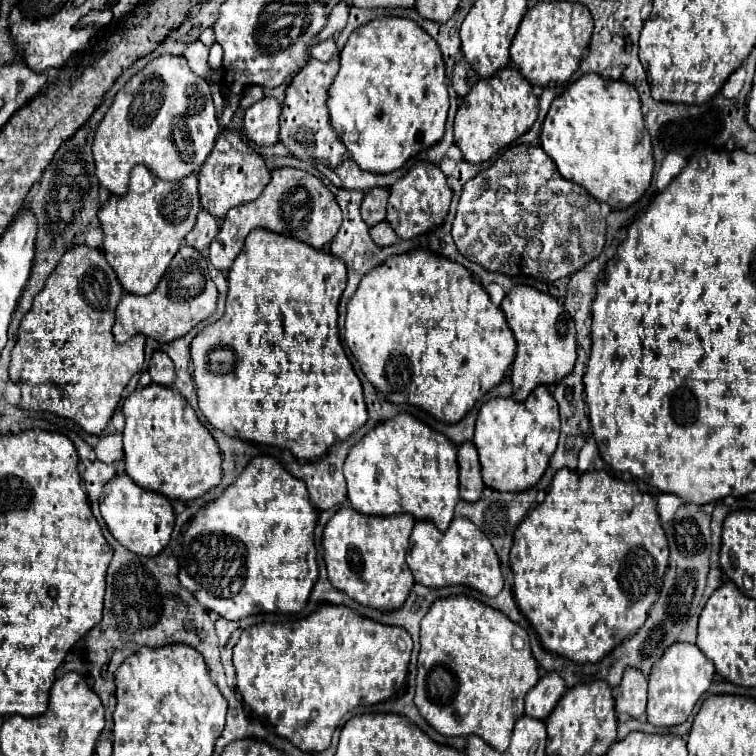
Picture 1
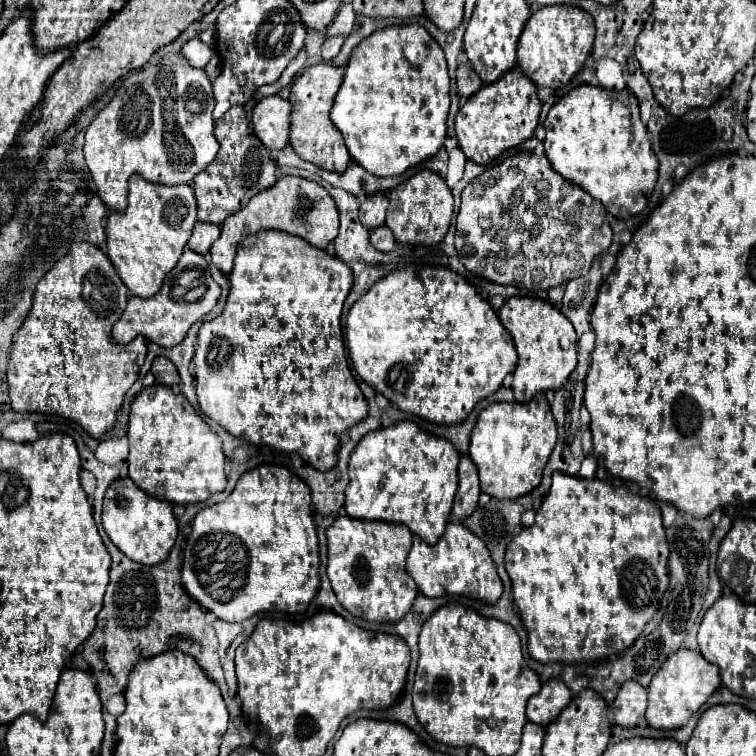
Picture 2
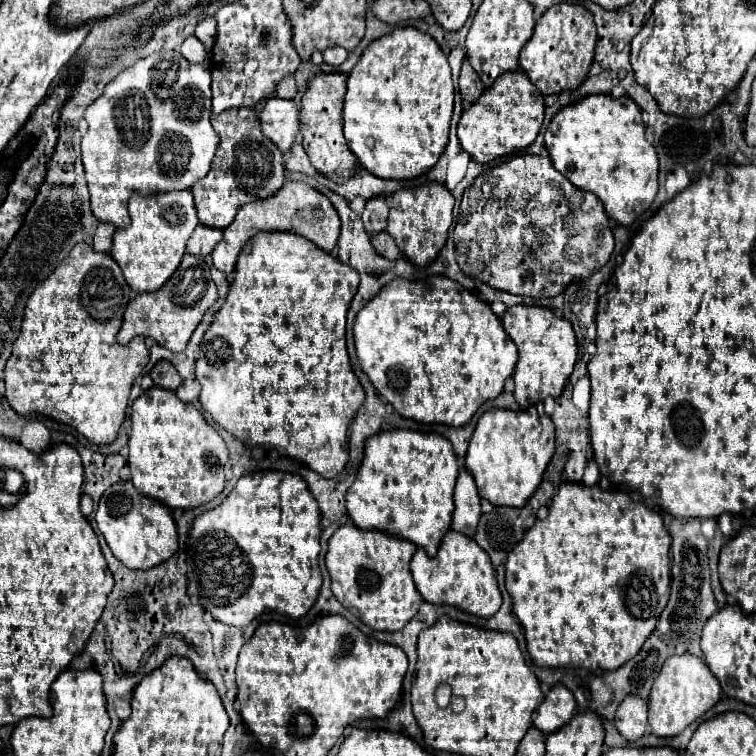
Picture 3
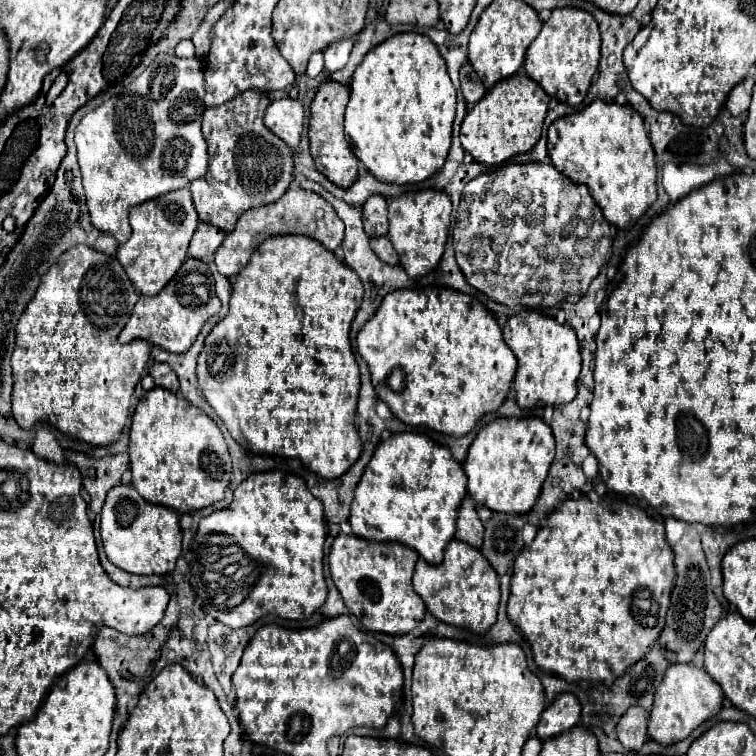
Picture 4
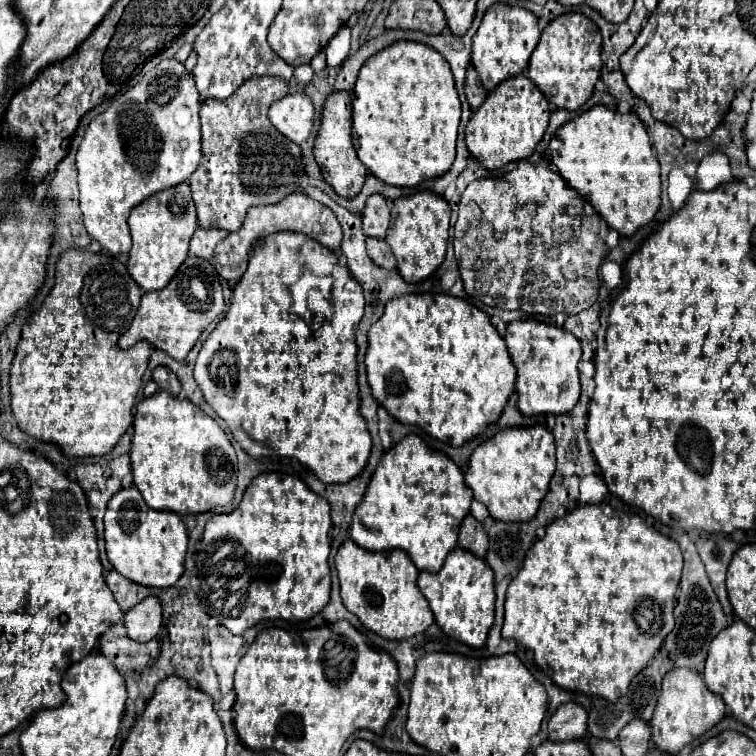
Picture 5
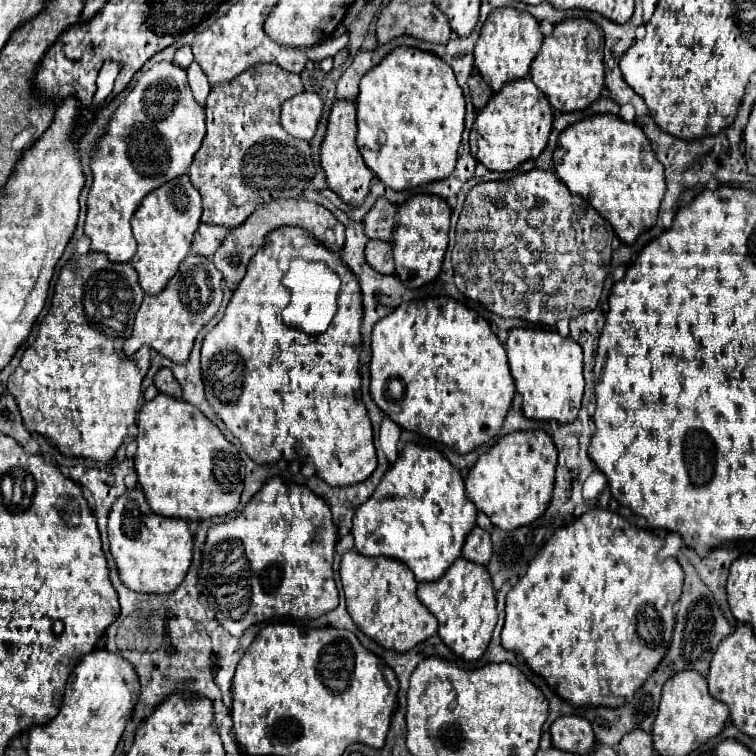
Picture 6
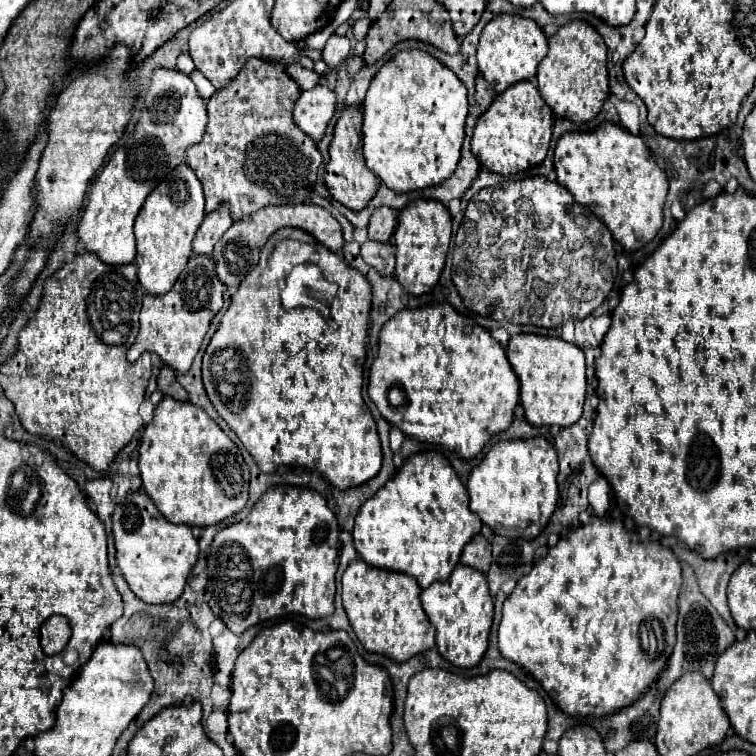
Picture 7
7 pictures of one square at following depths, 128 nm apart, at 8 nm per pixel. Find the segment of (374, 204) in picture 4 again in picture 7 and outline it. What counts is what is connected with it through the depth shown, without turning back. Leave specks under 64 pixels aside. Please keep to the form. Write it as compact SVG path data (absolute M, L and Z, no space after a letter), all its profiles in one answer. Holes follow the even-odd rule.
M388 206L376 208L376 212L372 212L370 224L368 224L370 240L388 242L392 238L392 234L394 234L396 222L398 222L398 212L394 208L388 208Z

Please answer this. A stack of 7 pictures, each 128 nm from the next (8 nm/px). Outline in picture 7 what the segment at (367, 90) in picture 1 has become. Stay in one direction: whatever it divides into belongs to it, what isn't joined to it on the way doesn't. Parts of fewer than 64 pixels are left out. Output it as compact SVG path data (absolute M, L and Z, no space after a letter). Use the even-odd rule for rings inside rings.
M402 50L390 58L372 78L362 112L366 164L394 192L436 186L454 172L468 116L466 88L430 54Z

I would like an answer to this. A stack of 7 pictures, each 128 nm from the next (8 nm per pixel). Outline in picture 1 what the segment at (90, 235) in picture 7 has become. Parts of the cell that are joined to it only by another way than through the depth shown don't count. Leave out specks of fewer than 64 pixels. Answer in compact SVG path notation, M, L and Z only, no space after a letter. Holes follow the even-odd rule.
M158 56L120 88L114 104L108 108L106 116L98 124L92 144L96 176L100 184L116 196L124 196L128 192L130 172L136 164L148 166L162 180L182 180L184 176L200 170L200 166L212 152L218 134L220 126L216 120L210 86L188 68L184 56Z

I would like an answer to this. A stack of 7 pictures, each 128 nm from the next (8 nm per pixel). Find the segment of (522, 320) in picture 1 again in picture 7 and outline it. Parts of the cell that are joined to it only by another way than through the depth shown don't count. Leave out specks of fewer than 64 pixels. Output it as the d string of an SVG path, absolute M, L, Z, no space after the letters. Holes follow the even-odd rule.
M516 334L506 348L510 366L520 380L520 402L532 426L572 426L582 416L586 396L584 352L562 338Z

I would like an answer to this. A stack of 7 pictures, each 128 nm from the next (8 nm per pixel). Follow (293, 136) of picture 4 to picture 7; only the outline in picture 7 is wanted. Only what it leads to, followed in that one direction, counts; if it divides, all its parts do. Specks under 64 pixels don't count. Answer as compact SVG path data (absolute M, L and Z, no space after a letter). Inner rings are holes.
M314 86L312 90L306 90L300 94L298 102L294 104L292 118L294 124L308 134L314 142L320 142L326 124L330 122L336 108L336 96L326 86Z

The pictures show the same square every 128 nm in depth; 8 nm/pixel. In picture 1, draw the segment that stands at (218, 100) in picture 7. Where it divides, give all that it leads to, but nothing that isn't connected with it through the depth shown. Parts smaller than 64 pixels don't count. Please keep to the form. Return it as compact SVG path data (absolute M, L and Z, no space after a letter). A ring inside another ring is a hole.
M232 130L218 136L212 154L198 172L198 178L202 208L216 218L224 218L230 208L256 200L264 186L270 182L270 172L262 156L242 140L242 134L238 130Z

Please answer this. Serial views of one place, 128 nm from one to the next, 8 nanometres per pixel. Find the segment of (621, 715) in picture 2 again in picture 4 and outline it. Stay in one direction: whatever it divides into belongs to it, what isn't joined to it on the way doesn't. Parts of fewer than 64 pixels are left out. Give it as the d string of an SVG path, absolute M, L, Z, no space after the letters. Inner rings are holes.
M628 708L620 722L616 724L616 736L622 742L624 748L638 752L642 744L646 742L646 728L648 728L648 718L644 708Z

